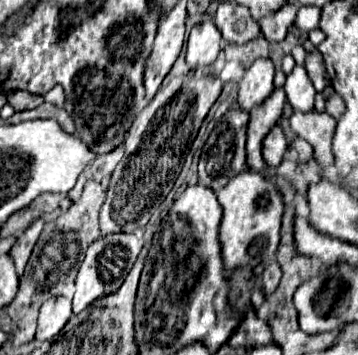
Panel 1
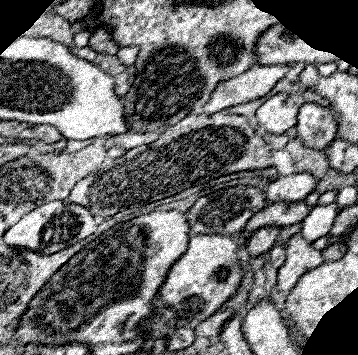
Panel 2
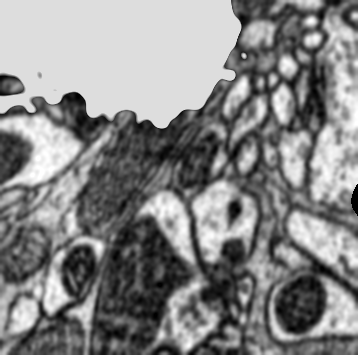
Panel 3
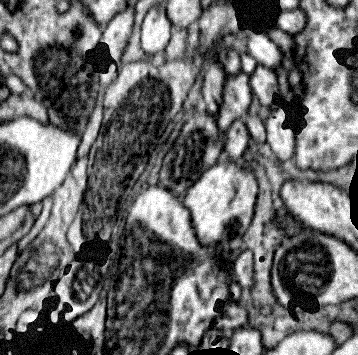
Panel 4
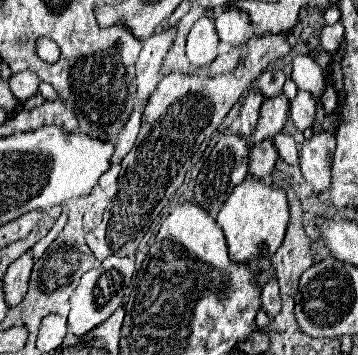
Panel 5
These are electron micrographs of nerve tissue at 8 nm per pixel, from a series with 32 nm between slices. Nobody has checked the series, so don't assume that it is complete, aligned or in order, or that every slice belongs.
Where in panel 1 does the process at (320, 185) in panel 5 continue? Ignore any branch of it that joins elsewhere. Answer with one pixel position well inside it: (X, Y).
(317, 128)

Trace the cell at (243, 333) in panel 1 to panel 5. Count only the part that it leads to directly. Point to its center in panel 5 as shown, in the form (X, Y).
(258, 344)

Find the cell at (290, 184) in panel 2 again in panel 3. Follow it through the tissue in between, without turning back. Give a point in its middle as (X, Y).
(240, 92)

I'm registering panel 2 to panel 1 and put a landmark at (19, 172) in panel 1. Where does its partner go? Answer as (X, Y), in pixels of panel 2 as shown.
(51, 97)

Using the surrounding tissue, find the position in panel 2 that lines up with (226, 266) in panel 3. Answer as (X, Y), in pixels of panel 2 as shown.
(179, 313)

